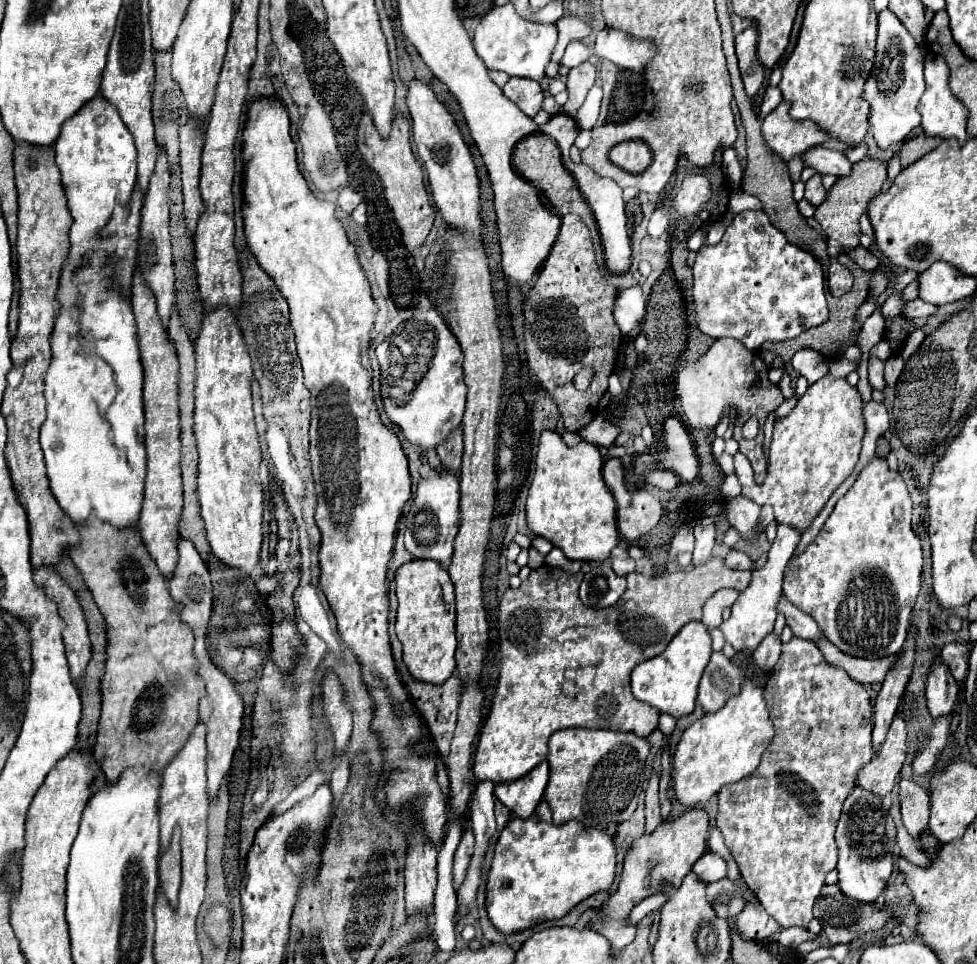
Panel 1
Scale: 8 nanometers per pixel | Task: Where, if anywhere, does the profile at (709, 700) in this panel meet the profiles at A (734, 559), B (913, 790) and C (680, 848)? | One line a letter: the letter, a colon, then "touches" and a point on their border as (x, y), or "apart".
A: apart
B: apart
C: apart

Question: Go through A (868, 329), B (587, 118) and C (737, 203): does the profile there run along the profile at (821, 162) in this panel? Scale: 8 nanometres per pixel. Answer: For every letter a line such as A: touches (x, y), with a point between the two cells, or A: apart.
A: apart
B: apart
C: apart

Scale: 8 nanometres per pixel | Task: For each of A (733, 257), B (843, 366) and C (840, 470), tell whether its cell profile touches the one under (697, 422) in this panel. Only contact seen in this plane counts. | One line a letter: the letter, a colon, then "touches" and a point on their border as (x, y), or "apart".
A: touches (740, 341)
B: apart
C: touches (753, 468)

